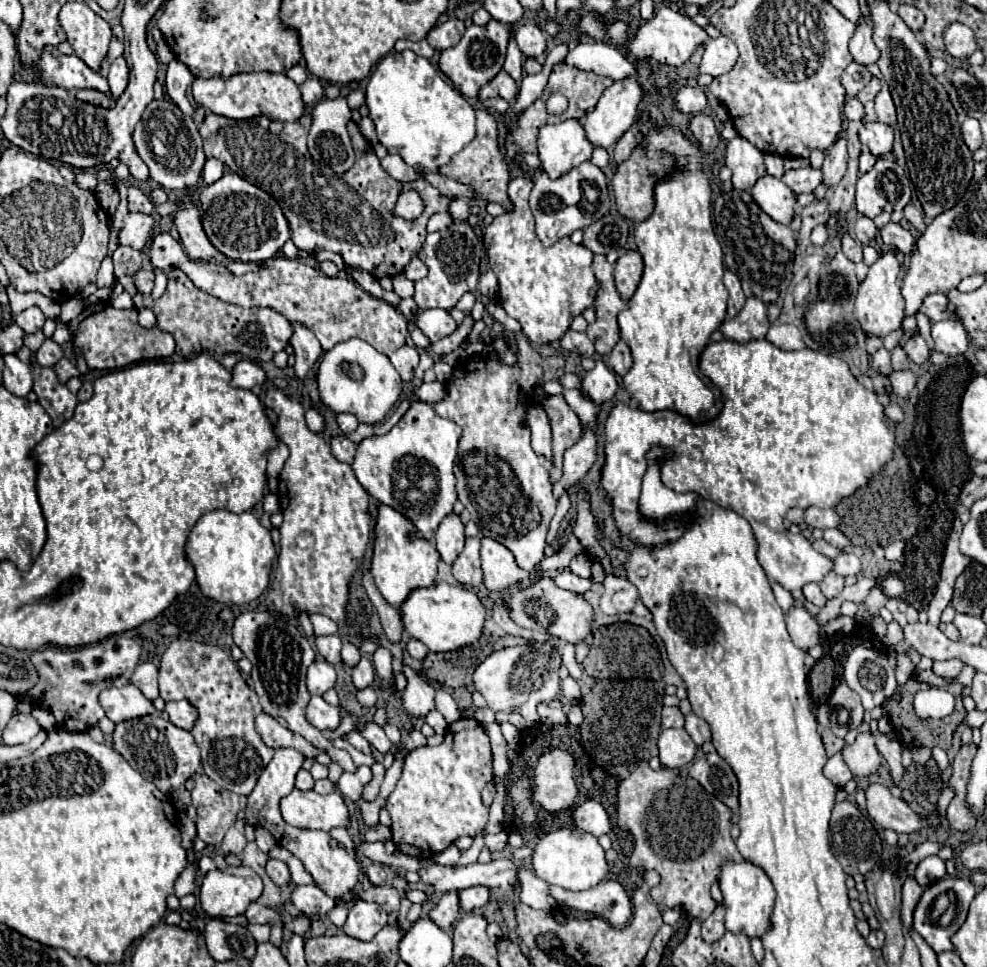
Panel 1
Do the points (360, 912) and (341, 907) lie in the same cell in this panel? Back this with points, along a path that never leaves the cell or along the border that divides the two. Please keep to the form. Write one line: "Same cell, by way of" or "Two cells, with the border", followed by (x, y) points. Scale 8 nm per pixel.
Two cells, with the border (341, 930), (342, 926), (345, 924), (346, 918), (348, 917), (348, 912), (351, 905)

